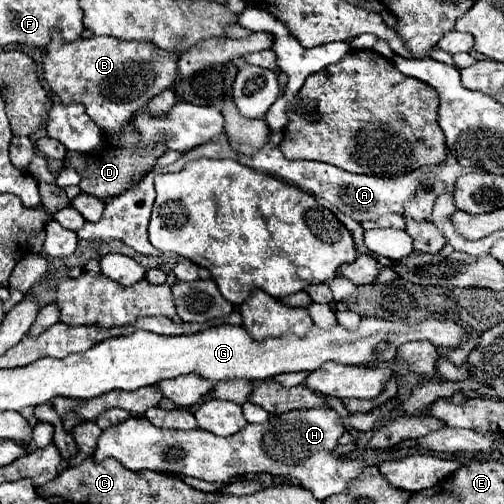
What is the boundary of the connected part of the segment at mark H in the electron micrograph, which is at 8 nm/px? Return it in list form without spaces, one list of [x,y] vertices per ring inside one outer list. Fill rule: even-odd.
[[[326,405],[274,415],[260,425],[248,423],[230,437],[218,437],[204,429],[170,431],[152,425],[146,417],[128,417],[124,423],[102,431],[94,451],[94,461],[100,463],[106,457],[114,457],[132,471],[150,469],[180,473],[218,485],[236,475],[292,475],[302,483],[304,489],[312,491],[318,501],[324,501],[330,495],[346,491],[350,479],[356,479],[364,469],[364,463],[358,459],[344,461],[332,455],[332,449],[342,433],[344,427],[338,423],[338,413]]]

